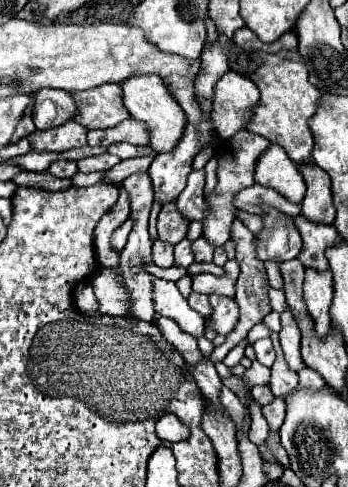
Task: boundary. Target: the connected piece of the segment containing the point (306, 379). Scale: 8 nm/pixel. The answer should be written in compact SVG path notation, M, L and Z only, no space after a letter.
M303 368L303 372L299 372L299 384L293 392L299 392L299 390L323 390L323 378L315 372L311 372L311 368Z

